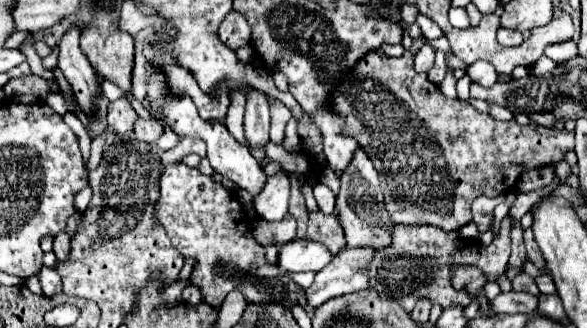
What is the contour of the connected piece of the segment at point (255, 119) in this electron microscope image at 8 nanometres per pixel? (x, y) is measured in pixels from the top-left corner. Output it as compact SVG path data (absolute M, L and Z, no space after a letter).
M255 88L247 94L247 110L245 110L245 136L251 146L265 146L269 142L269 102L267 96Z

